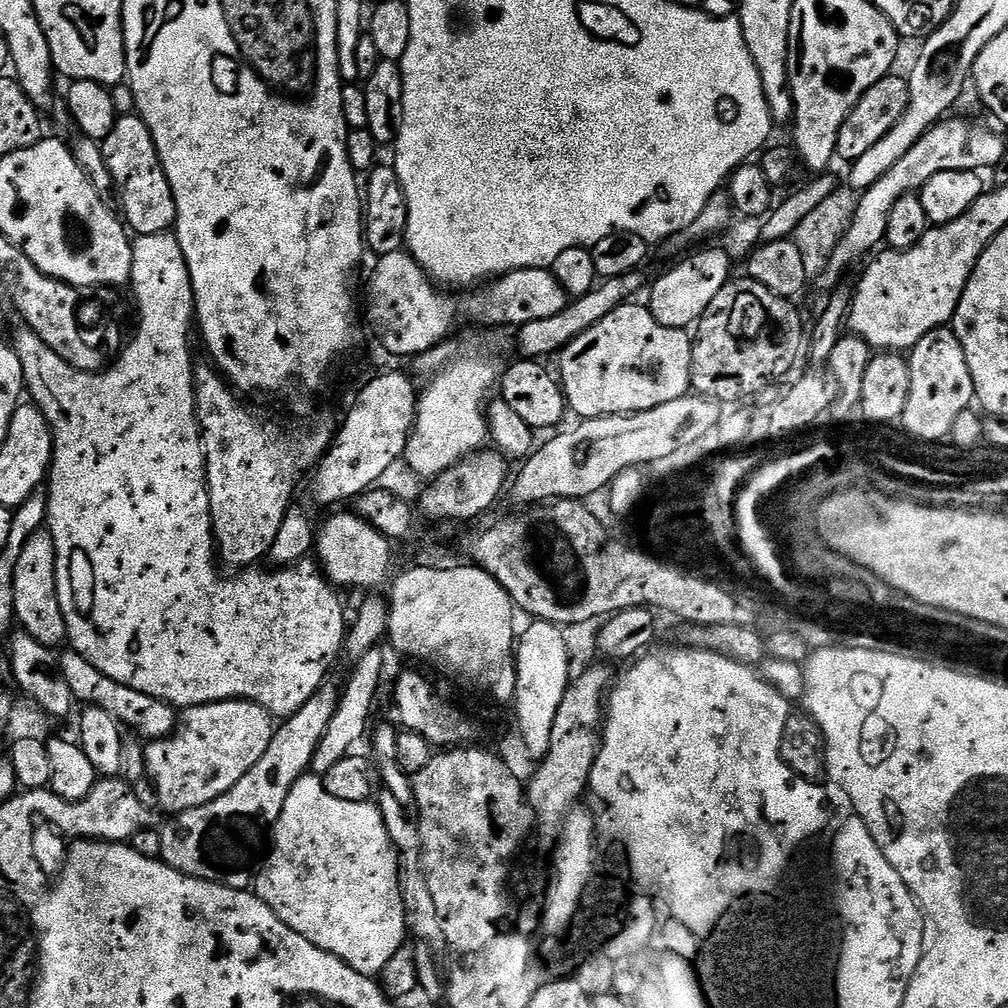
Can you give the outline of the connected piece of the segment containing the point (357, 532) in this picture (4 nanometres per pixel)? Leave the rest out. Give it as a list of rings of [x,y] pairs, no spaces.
[[[349,512],[330,517],[328,525],[319,529],[318,553],[320,552],[319,563],[322,565],[322,571],[333,585],[341,589],[379,589],[376,587],[387,578],[388,571],[392,568],[393,541],[382,535],[373,524],[365,522],[359,514]]]

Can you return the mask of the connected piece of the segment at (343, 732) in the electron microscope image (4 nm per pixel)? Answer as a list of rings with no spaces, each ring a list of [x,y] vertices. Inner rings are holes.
[[[379,647],[367,651],[366,654],[357,659],[357,664],[352,678],[347,686],[343,687],[339,710],[335,712],[334,718],[331,719],[330,726],[324,735],[322,743],[319,744],[315,757],[312,760],[311,771],[319,776],[323,776],[336,764],[344,759],[355,748],[353,748],[363,737],[367,737],[370,727],[368,722],[372,712],[372,706],[382,680],[386,660],[383,654],[384,650]]]

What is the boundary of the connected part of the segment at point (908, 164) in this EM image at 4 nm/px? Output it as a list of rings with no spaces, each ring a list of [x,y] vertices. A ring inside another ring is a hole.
[[[945,118],[939,124],[935,124],[917,144],[910,146],[910,151],[883,178],[878,178],[874,186],[863,189],[853,222],[838,242],[832,256],[829,257],[828,268],[819,276],[819,285],[828,288],[827,290],[835,289],[843,281],[840,279],[843,278],[844,271],[851,264],[858,263],[867,252],[875,253],[885,243],[890,212],[894,210],[895,203],[903,196],[919,193],[920,189],[926,186],[926,182],[934,178],[934,174],[943,172],[983,173],[984,168],[994,167],[1003,158],[1004,140],[998,133],[991,132],[988,128],[972,128],[968,120],[952,119]]]

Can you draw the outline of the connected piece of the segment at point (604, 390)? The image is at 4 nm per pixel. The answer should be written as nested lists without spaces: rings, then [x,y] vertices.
[[[643,303],[620,305],[586,334],[559,353],[558,379],[567,407],[580,420],[599,416],[627,416],[630,412],[654,410],[674,398],[689,395],[692,388],[693,337],[685,329],[662,326]]]

